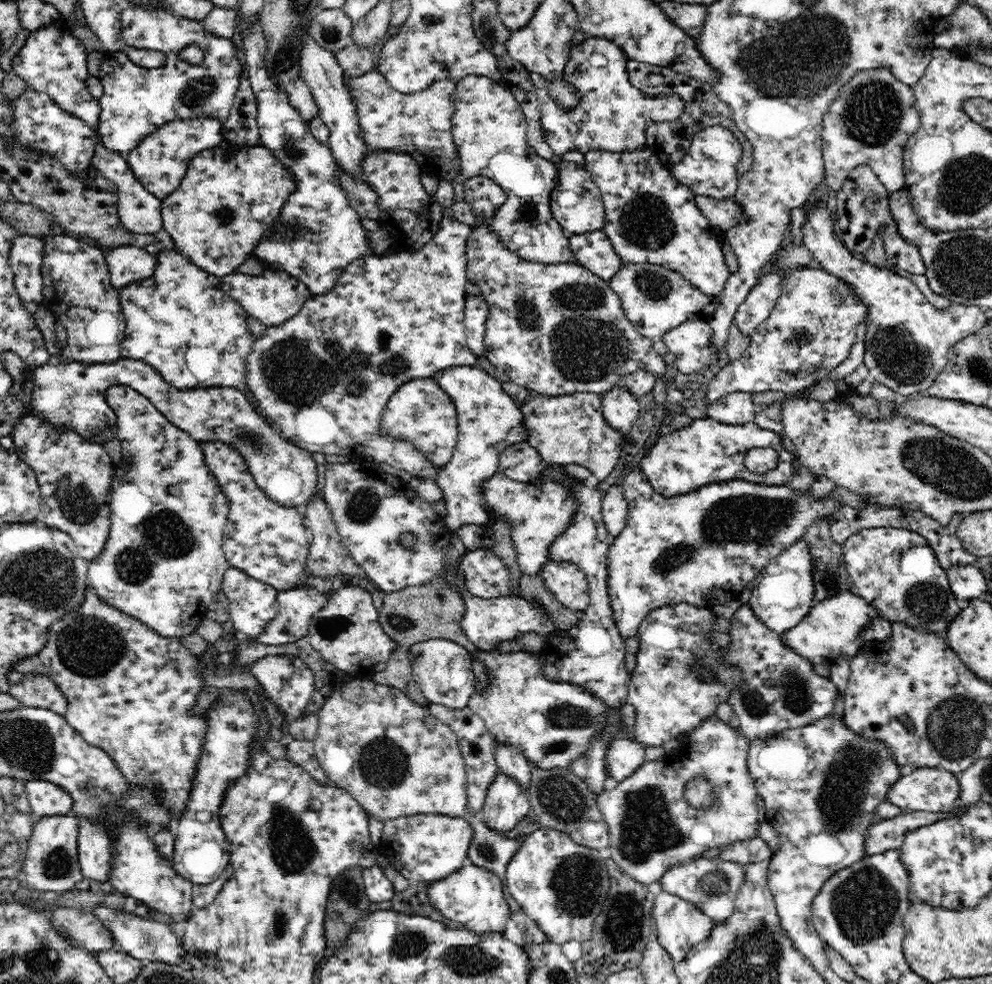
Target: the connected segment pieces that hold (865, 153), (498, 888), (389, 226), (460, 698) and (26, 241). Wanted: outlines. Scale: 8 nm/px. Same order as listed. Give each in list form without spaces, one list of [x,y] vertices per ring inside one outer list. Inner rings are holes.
[[[874,67],[854,74],[840,88],[838,96],[831,102],[829,110],[823,116],[821,150],[825,161],[825,189],[831,192],[839,191],[848,178],[850,170],[862,164],[869,166],[877,174],[878,180],[889,193],[896,193],[897,190],[902,189],[905,183],[903,151],[906,142],[918,130],[920,124],[912,86],[898,79],[889,67]]]
[[[472,863],[440,881],[427,884],[428,900],[444,918],[456,920],[466,929],[482,933],[503,932],[505,929],[511,915],[510,907],[505,899],[502,879],[492,871]]]
[[[372,150],[362,160],[362,172],[360,172],[360,180],[370,185],[370,188],[378,194],[379,216],[377,224],[388,233],[390,237],[390,254],[400,254],[406,252],[420,252],[428,243],[431,242],[437,230],[440,229],[441,206],[435,200],[434,196],[430,196],[422,184],[422,171],[413,156],[400,151],[376,151]]]
[[[432,638],[414,643],[408,650],[408,660],[412,667],[412,680],[418,684],[429,703],[442,704],[451,709],[467,706],[469,698],[475,692],[476,674],[472,666],[472,651],[460,643],[443,638]],[[455,692],[455,694],[448,694]]]
[[[19,235],[11,244],[9,264],[14,274],[14,286],[23,302],[39,305],[43,300],[44,256],[46,249],[43,238]]]

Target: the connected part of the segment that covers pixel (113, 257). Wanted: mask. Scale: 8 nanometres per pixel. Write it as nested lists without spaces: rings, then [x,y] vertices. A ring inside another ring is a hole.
[[[117,247],[105,249],[105,260],[108,266],[112,286],[123,289],[132,281],[146,280],[154,276],[156,257],[137,247]]]

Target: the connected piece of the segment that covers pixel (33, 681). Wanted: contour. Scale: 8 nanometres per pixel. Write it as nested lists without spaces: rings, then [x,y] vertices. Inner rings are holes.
[[[26,674],[20,684],[12,684],[9,693],[20,699],[20,707],[45,707],[65,716],[67,700],[58,690],[50,676],[41,674]]]

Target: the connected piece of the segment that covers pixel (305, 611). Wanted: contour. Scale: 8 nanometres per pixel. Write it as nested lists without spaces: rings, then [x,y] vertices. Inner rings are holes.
[[[310,587],[279,591],[277,615],[255,641],[267,645],[288,644],[306,637],[312,615],[326,603],[325,593]]]

